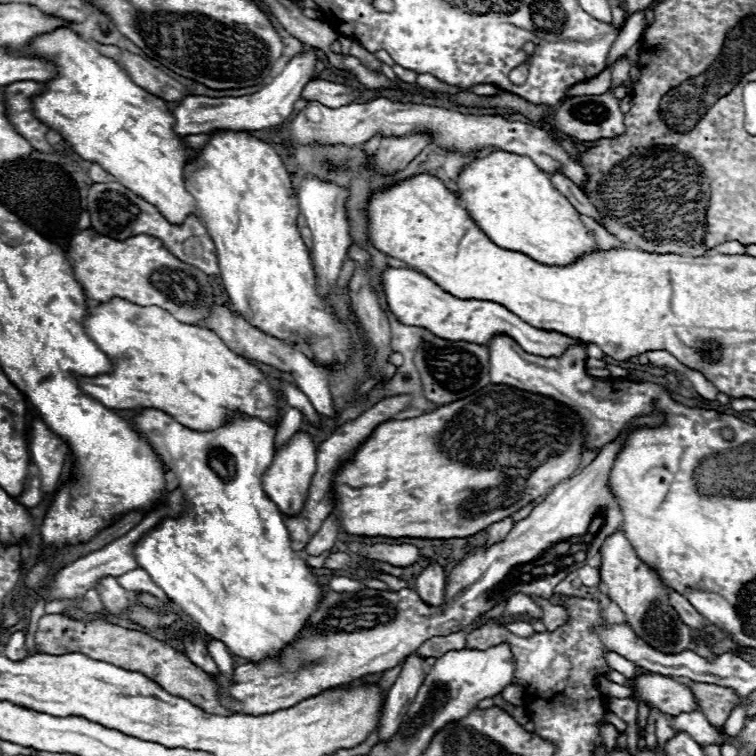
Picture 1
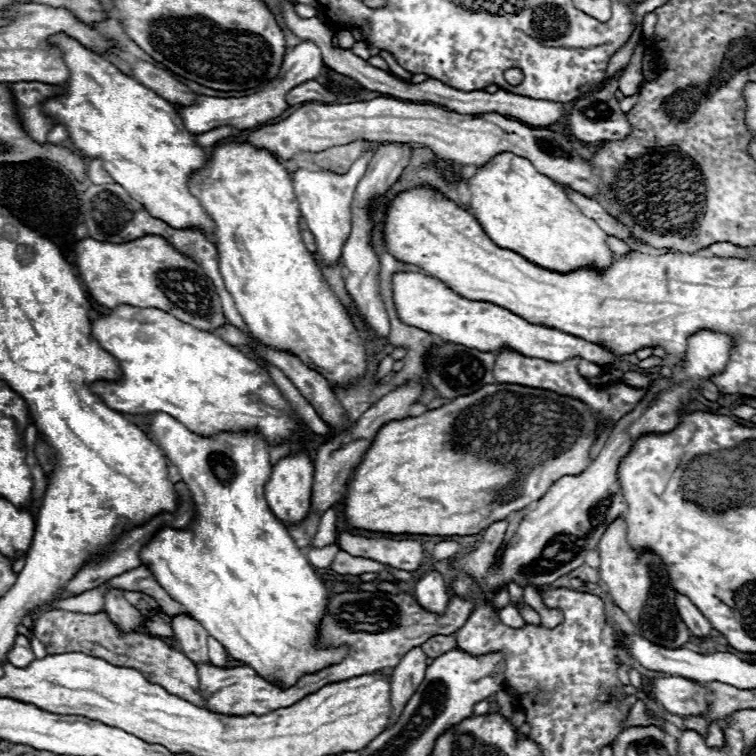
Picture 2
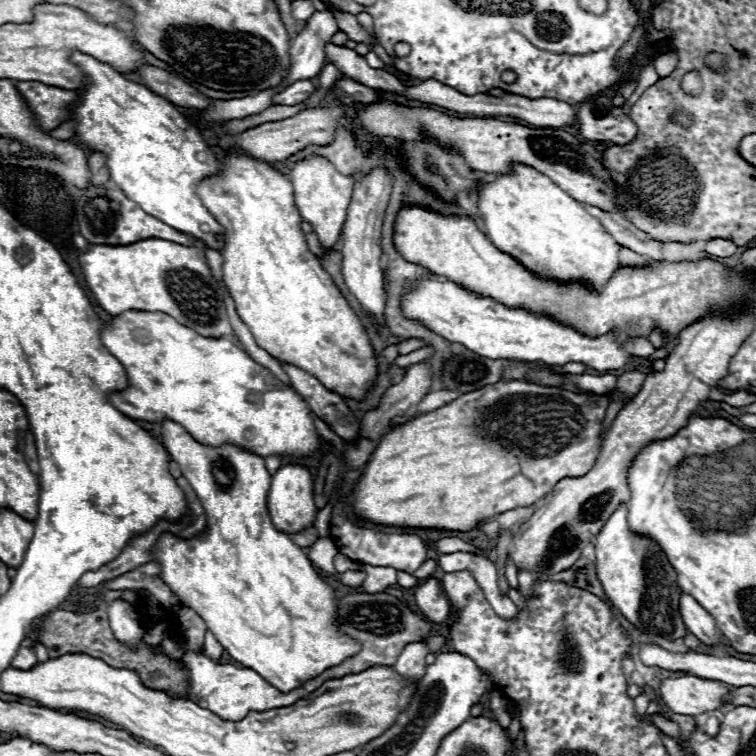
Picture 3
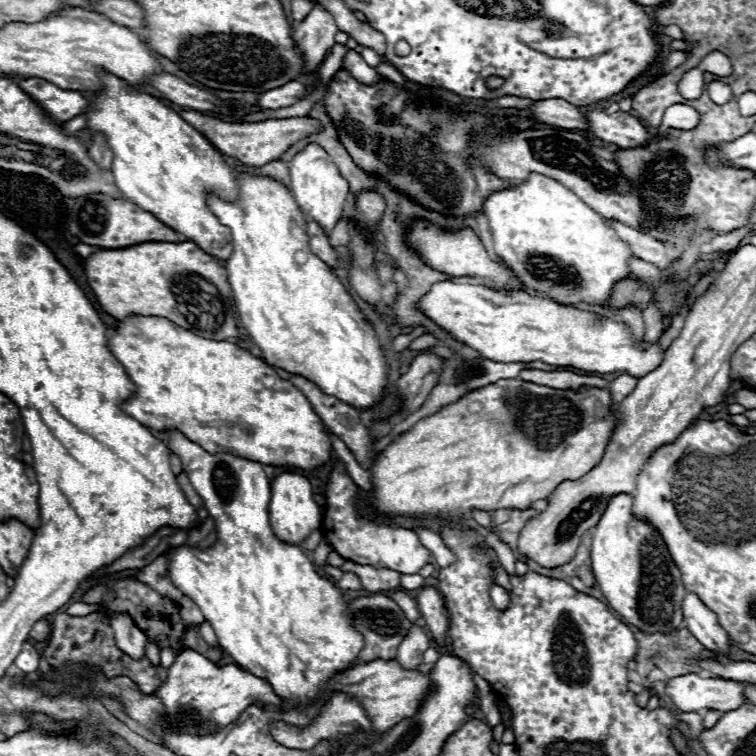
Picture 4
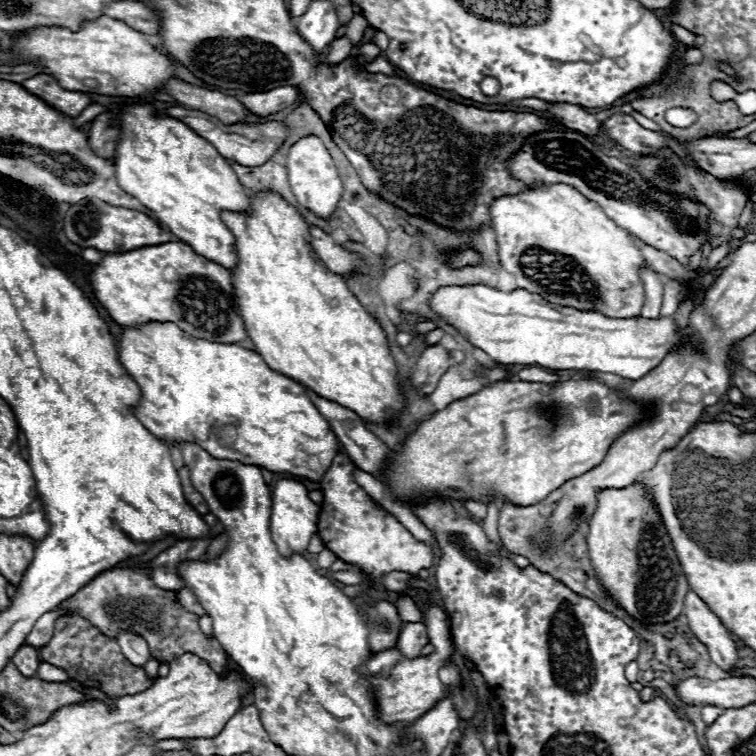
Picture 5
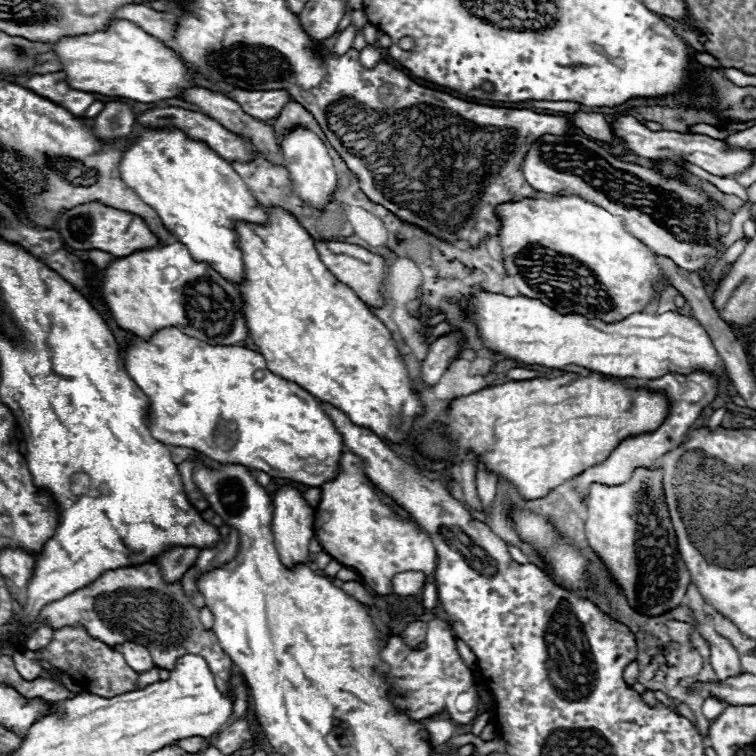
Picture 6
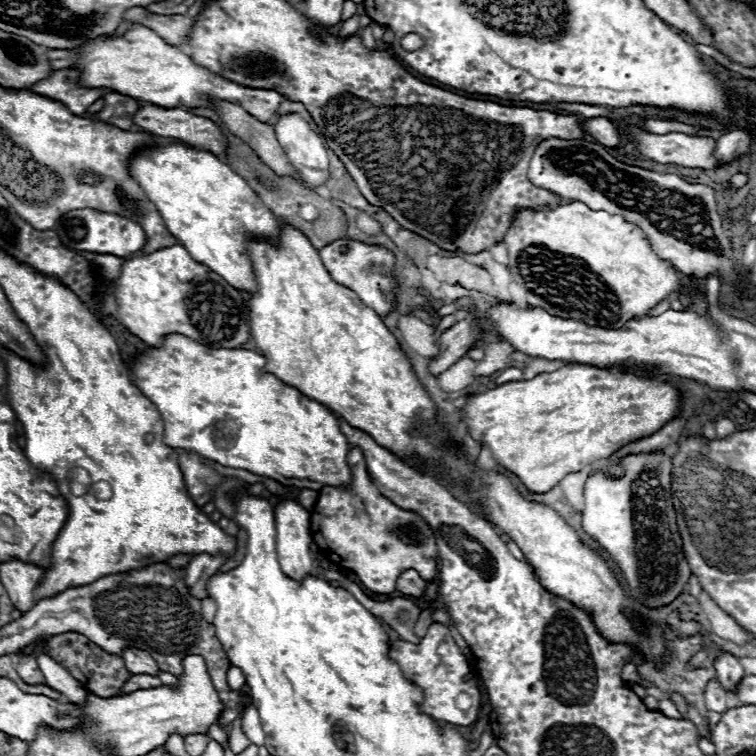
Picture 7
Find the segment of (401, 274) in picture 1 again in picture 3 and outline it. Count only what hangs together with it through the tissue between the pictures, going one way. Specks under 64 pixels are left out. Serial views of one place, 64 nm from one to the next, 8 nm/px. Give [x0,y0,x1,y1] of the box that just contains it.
[404,278,630,372]

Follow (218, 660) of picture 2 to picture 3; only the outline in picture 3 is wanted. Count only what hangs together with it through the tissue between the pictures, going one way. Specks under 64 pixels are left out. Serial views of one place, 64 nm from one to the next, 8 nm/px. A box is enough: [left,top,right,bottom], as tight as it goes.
[204,630,224,660]

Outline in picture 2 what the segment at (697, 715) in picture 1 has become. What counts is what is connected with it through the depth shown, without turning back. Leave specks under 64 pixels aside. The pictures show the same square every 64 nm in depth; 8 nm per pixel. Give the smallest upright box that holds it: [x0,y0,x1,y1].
[684,716,708,734]

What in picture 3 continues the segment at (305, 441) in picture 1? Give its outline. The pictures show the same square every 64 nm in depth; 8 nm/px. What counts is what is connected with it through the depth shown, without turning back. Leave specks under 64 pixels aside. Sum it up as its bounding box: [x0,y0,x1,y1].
[268,464,316,534]

